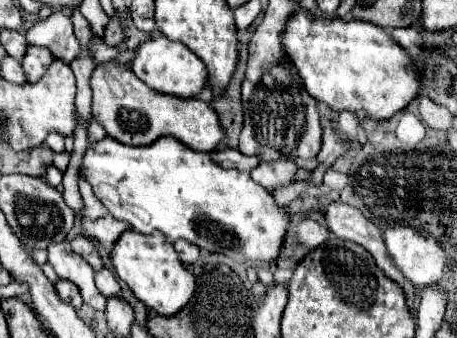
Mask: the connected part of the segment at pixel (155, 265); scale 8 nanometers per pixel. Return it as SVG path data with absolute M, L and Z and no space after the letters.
M129 228L127 232L123 232L123 236L119 236L115 248L111 248L109 260L117 278L131 288L137 300L141 300L147 308L155 310L161 316L177 314L195 292L195 278L183 268L173 244L163 240L159 232L143 236L141 232Z

